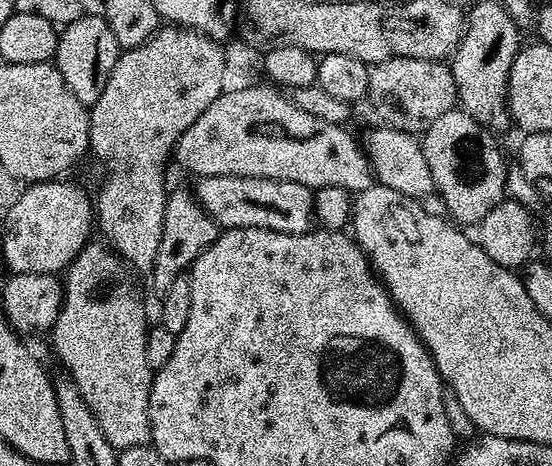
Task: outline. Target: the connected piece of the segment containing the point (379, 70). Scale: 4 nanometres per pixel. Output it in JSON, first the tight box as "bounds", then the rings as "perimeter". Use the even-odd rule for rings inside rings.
{"bounds":[366,58,459,135],"perimeter":[[[390,58],[374,63],[370,72],[366,101],[371,102],[372,108],[383,117],[380,119],[395,130],[422,135],[433,124],[433,120],[438,120],[445,116],[445,112],[456,109],[459,90],[446,61]]]}

